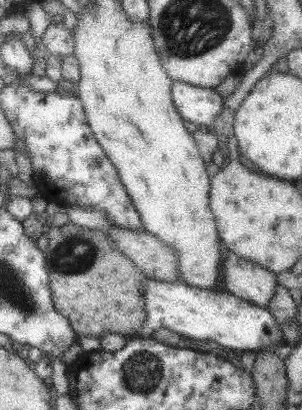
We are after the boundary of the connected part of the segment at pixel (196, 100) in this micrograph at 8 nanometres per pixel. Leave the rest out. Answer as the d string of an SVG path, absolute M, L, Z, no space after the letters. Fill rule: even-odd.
M173 81L171 96L178 113L199 128L212 128L225 104L214 88L198 87L185 81Z

